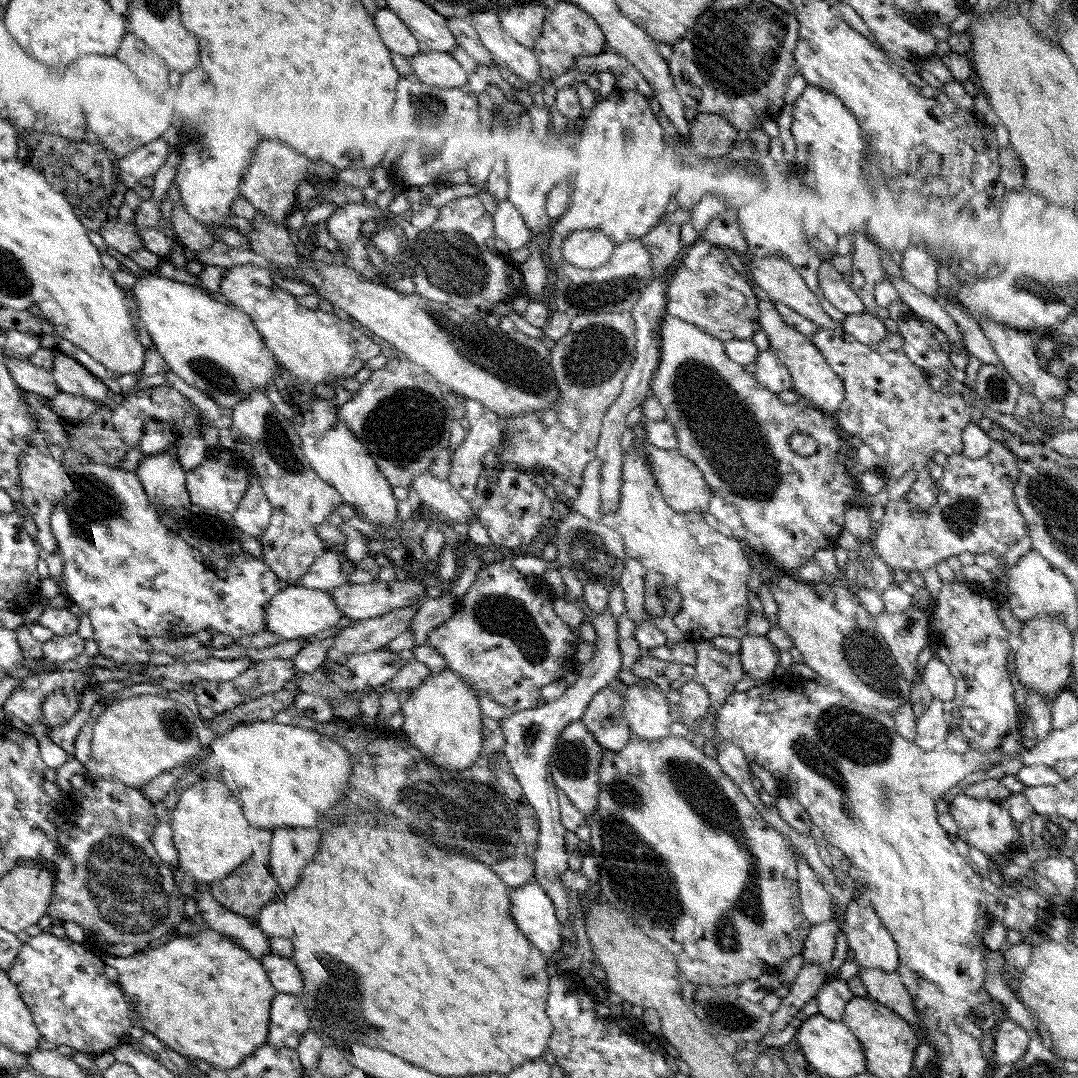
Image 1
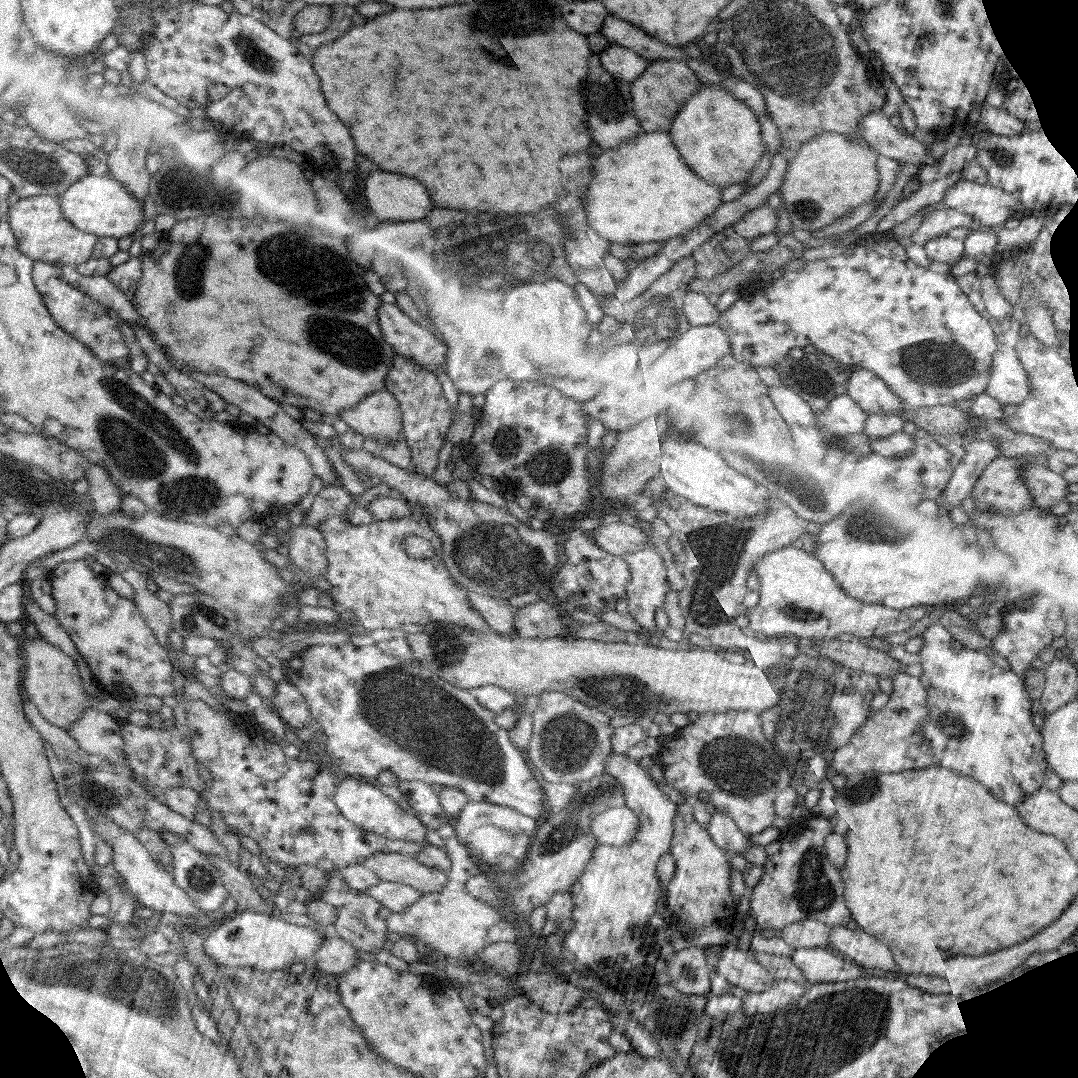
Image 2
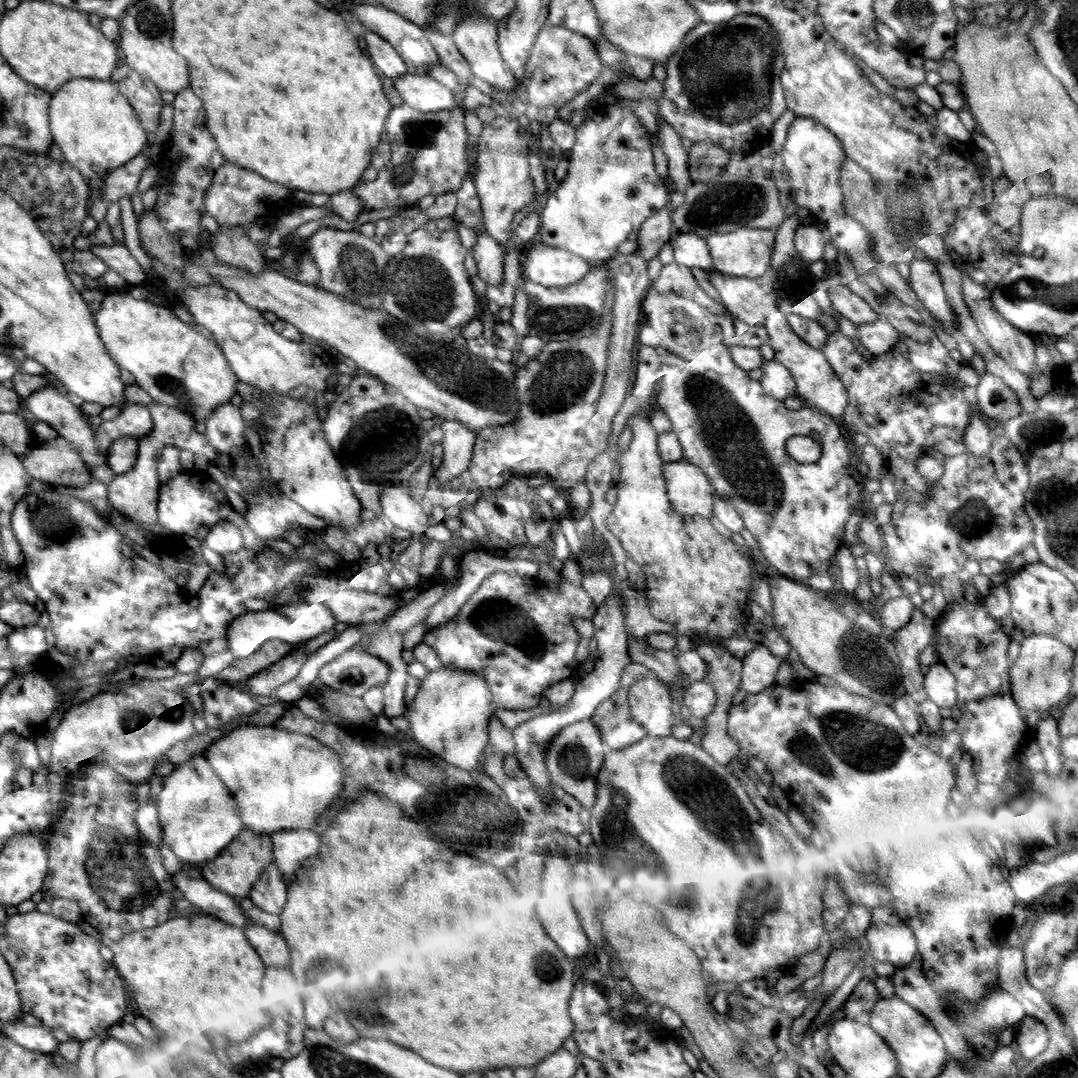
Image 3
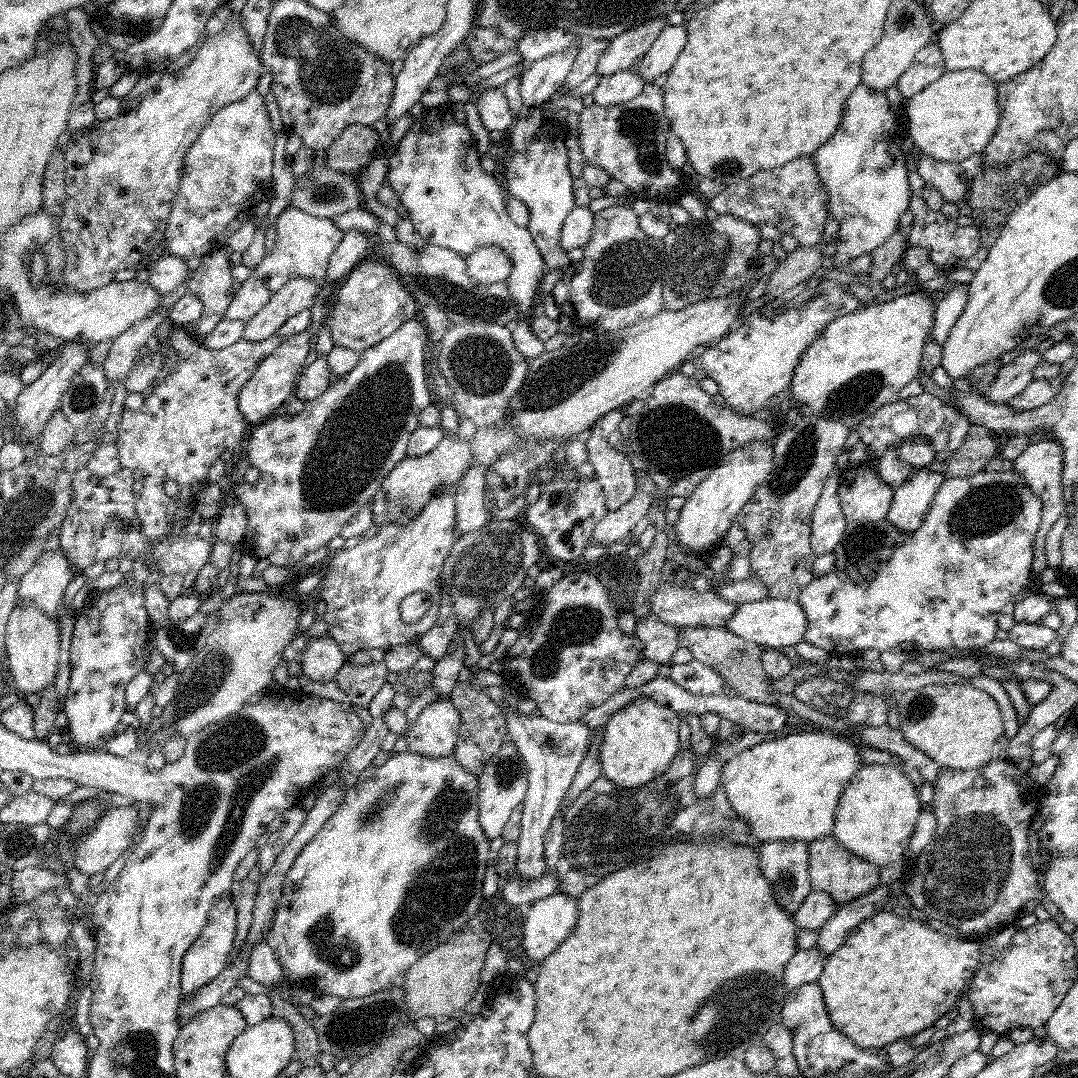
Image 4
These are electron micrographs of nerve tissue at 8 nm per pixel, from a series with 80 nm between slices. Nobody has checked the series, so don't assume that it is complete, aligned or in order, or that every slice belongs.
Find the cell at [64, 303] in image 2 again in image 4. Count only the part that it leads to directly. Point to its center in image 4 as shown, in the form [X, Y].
[207, 957]

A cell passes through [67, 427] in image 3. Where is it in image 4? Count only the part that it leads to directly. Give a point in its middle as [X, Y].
[1013, 377]

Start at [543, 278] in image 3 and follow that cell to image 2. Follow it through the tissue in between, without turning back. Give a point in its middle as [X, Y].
[616, 826]

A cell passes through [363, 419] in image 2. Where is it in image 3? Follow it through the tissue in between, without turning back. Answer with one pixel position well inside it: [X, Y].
[650, 703]

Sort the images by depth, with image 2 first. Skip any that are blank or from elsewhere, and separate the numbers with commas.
2, 4, 1, 3

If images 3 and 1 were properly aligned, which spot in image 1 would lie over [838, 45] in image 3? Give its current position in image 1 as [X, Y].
[848, 19]

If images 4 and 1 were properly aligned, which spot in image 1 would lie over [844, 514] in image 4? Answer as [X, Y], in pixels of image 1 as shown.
[236, 503]

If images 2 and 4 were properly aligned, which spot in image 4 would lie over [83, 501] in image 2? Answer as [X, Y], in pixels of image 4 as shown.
[134, 785]

